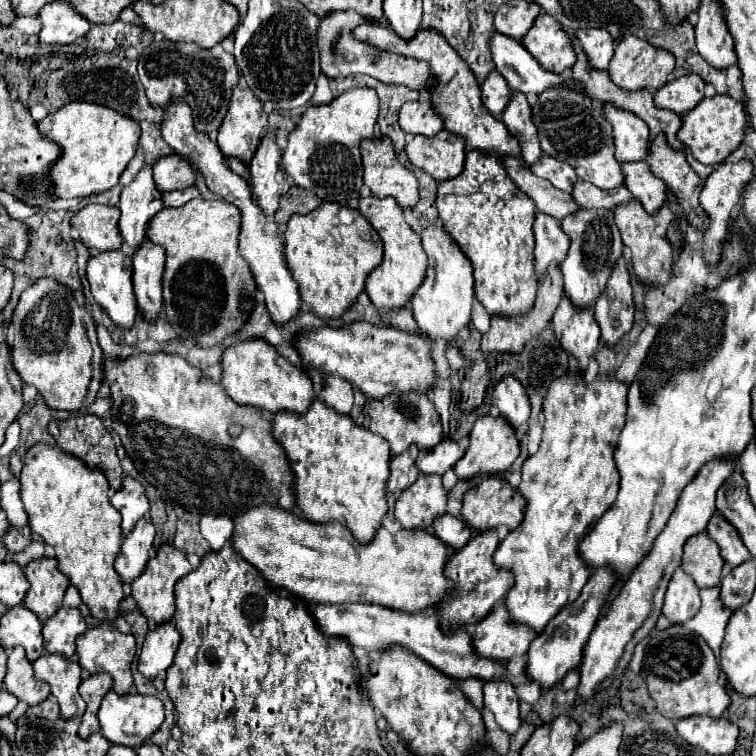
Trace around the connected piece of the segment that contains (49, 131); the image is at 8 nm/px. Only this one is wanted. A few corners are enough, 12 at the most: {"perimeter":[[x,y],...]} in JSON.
{"perimeter":[[94,102],[38,122],[62,148],[58,198],[116,186],[140,128]]}

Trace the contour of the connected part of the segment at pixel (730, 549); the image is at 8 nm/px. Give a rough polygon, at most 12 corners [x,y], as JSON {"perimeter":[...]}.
{"perimeter":[[720,512],[710,518],[706,534],[720,546],[732,566],[750,558],[738,530]]}

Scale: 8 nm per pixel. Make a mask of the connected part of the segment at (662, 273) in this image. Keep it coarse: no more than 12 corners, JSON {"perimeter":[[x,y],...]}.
{"perimeter":[[638,200],[614,208],[640,282],[664,284],[674,266],[674,212]]}

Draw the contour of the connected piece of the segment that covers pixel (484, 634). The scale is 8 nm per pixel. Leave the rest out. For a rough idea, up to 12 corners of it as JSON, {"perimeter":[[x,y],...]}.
{"perimeter":[[506,604],[474,626],[480,656],[506,662],[538,636]]}

